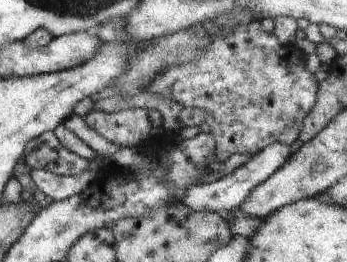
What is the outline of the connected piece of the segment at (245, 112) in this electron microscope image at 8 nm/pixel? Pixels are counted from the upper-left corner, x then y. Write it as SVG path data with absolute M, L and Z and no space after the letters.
M258 19L232 31L222 31L204 51L206 53L200 59L188 64L168 65L150 85L148 92L172 99L183 108L194 107L206 111L206 123L217 140L217 161L221 166L233 154L254 156L268 145L282 143L290 146L299 139L303 121L315 107L316 93L319 93L316 77L304 65L307 56L303 51L295 44L283 45L273 32L263 31Z

